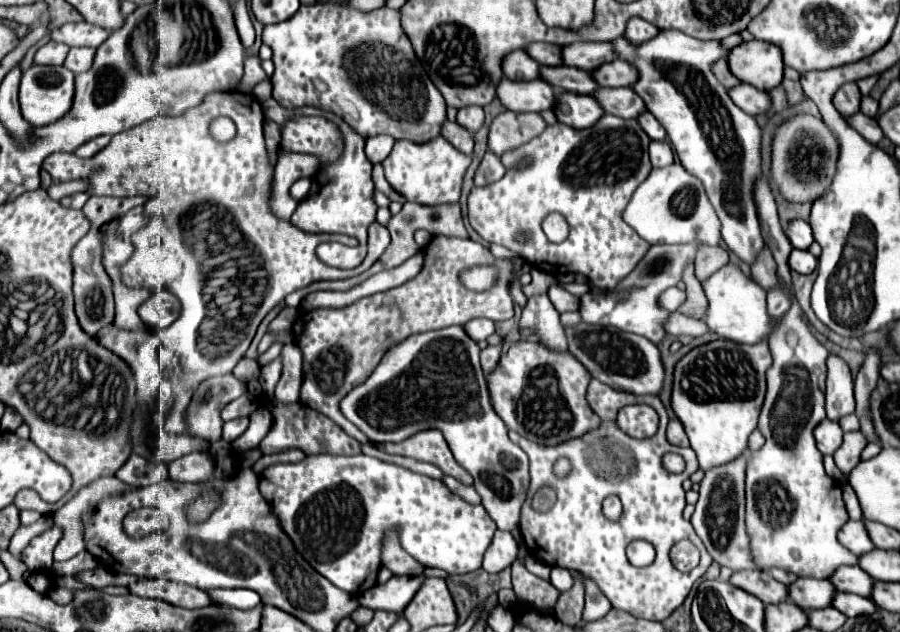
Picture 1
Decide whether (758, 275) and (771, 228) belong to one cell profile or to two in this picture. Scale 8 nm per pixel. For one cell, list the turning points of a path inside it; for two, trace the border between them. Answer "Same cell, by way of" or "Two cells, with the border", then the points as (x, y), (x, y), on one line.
Two cells, with the border (766, 247), (769, 247), (769, 250), (771, 251), (771, 254), (773, 255), (775, 262), (777, 262), (777, 274), (778, 279), (780, 279), (781, 285)

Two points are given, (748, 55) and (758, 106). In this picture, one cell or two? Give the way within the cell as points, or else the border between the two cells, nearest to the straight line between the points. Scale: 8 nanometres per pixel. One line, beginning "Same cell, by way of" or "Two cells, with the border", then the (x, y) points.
Two cells, with the border (740, 83), (750, 84), (751, 86), (754, 86), (755, 88), (762, 90), (763, 92), (767, 92)

